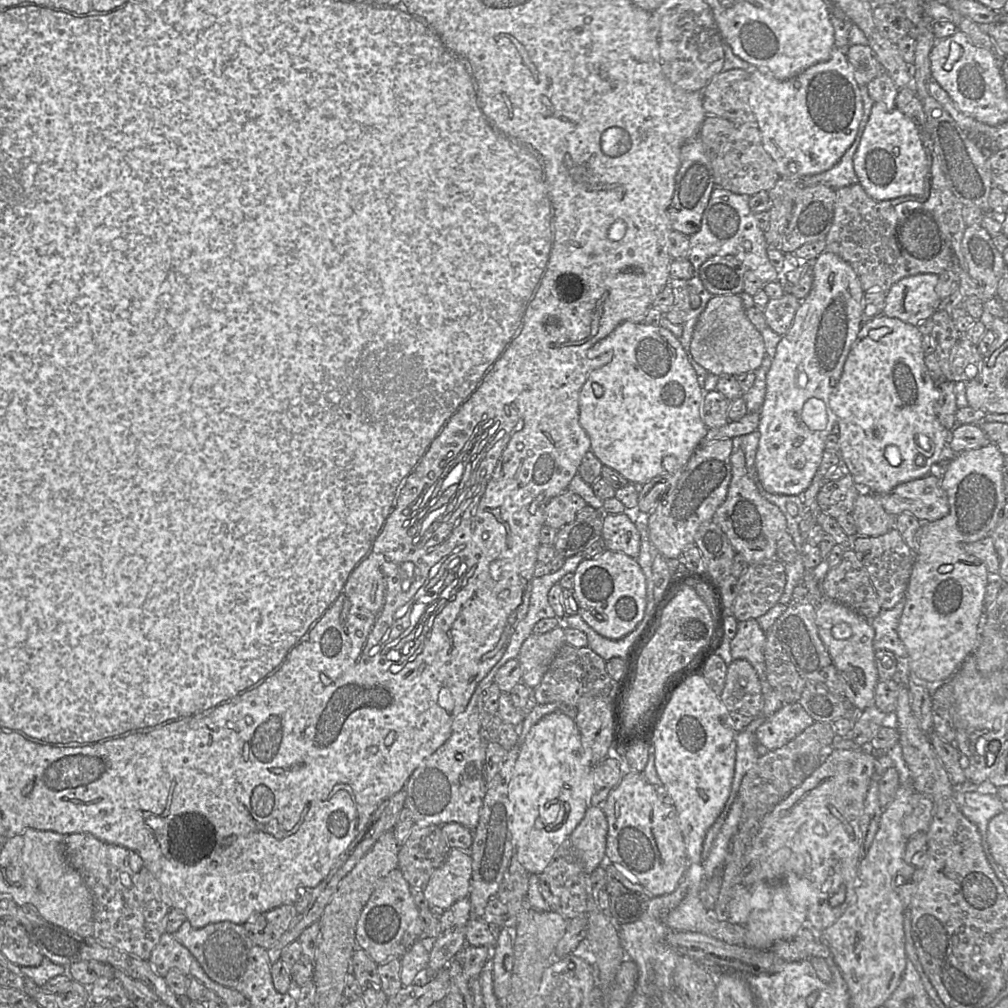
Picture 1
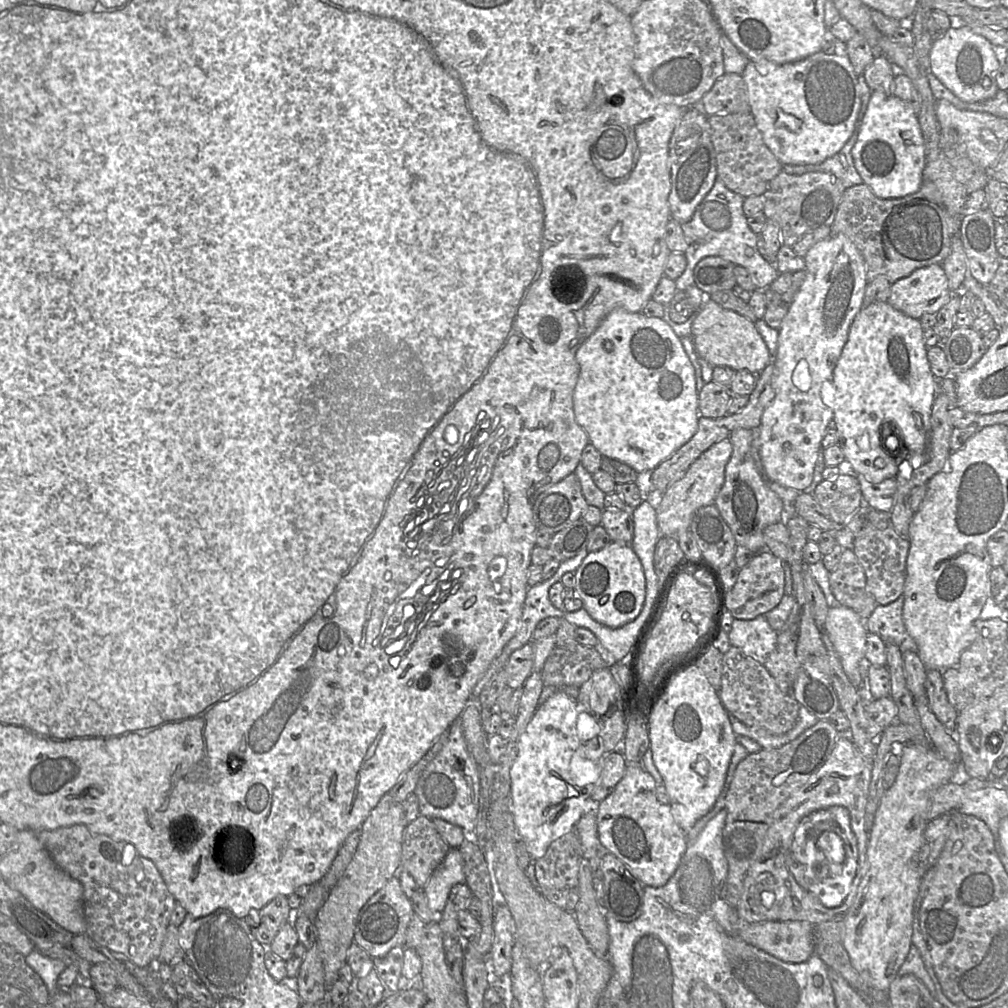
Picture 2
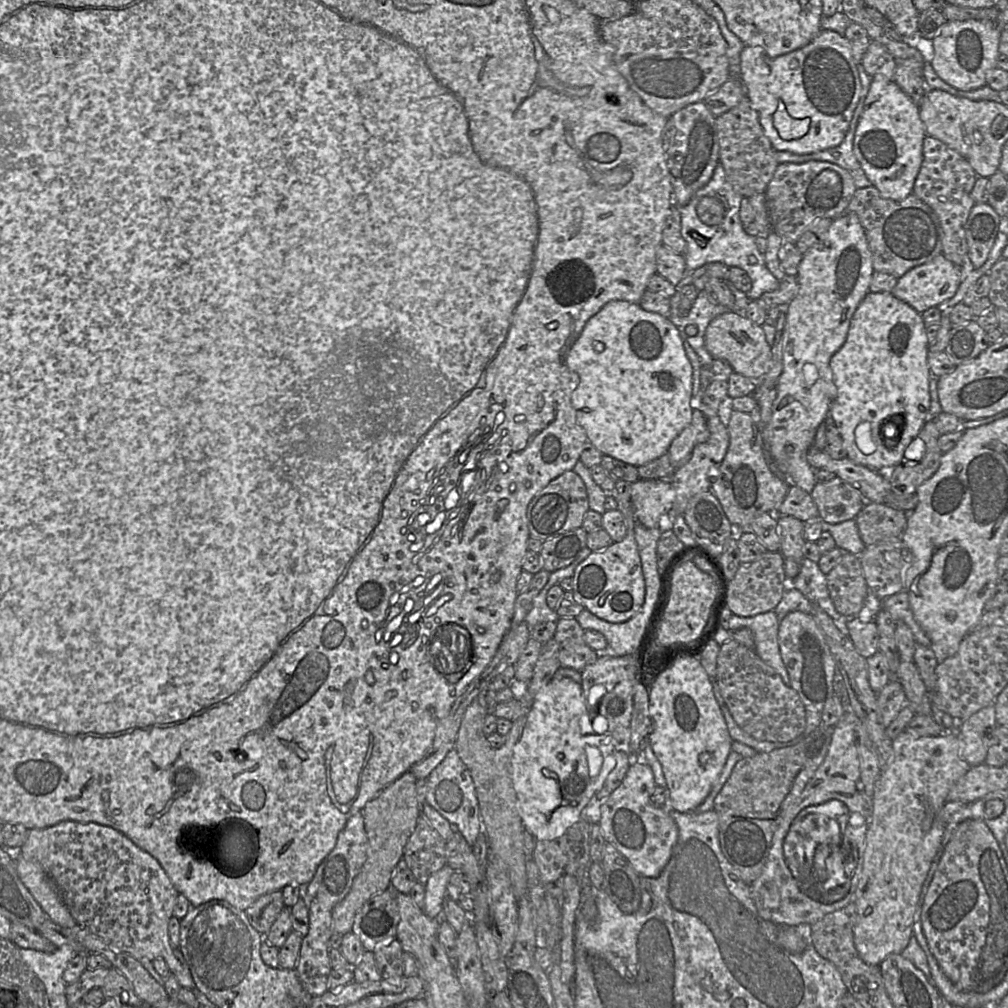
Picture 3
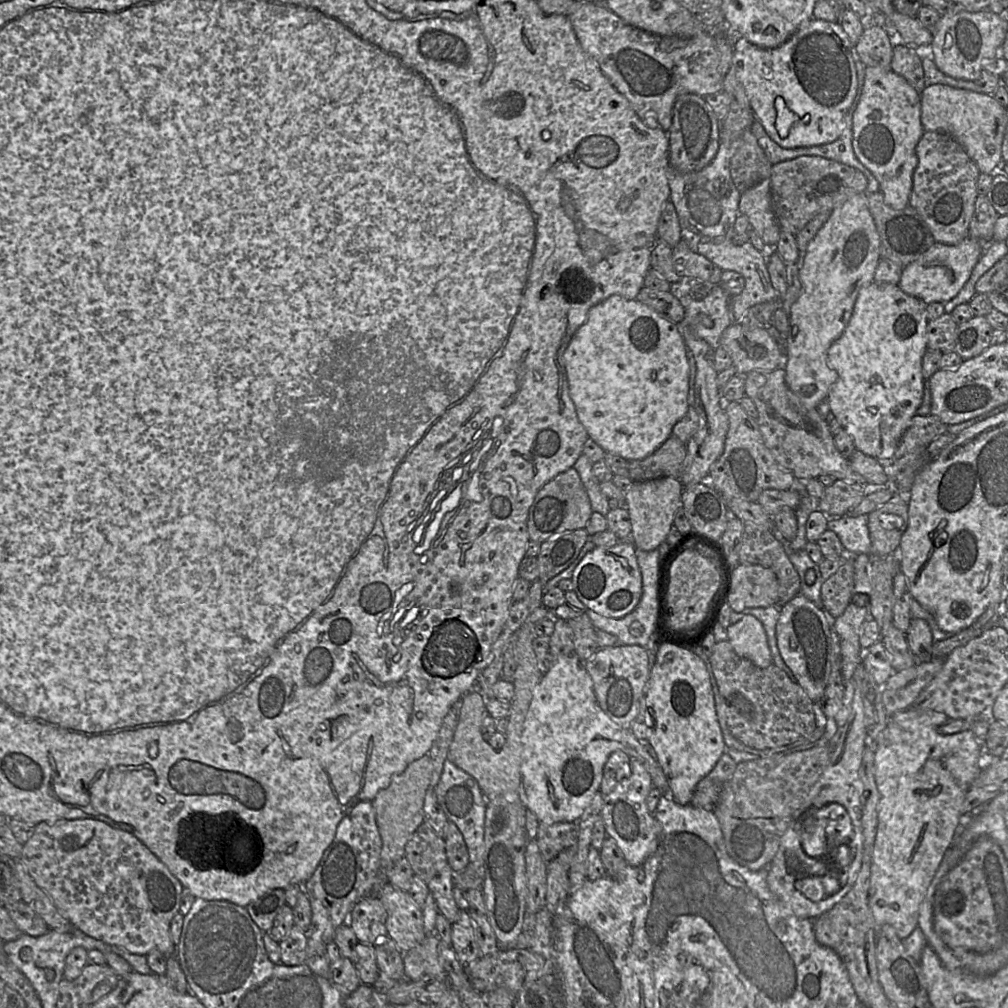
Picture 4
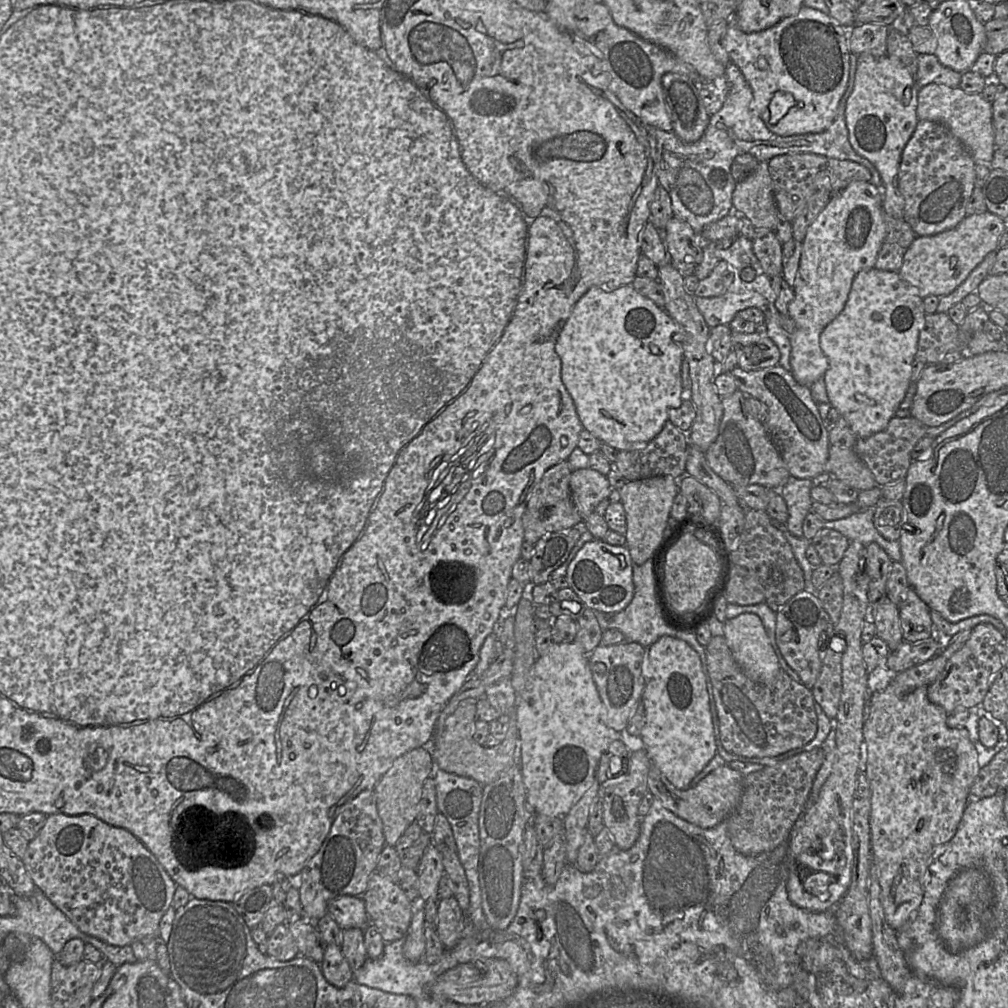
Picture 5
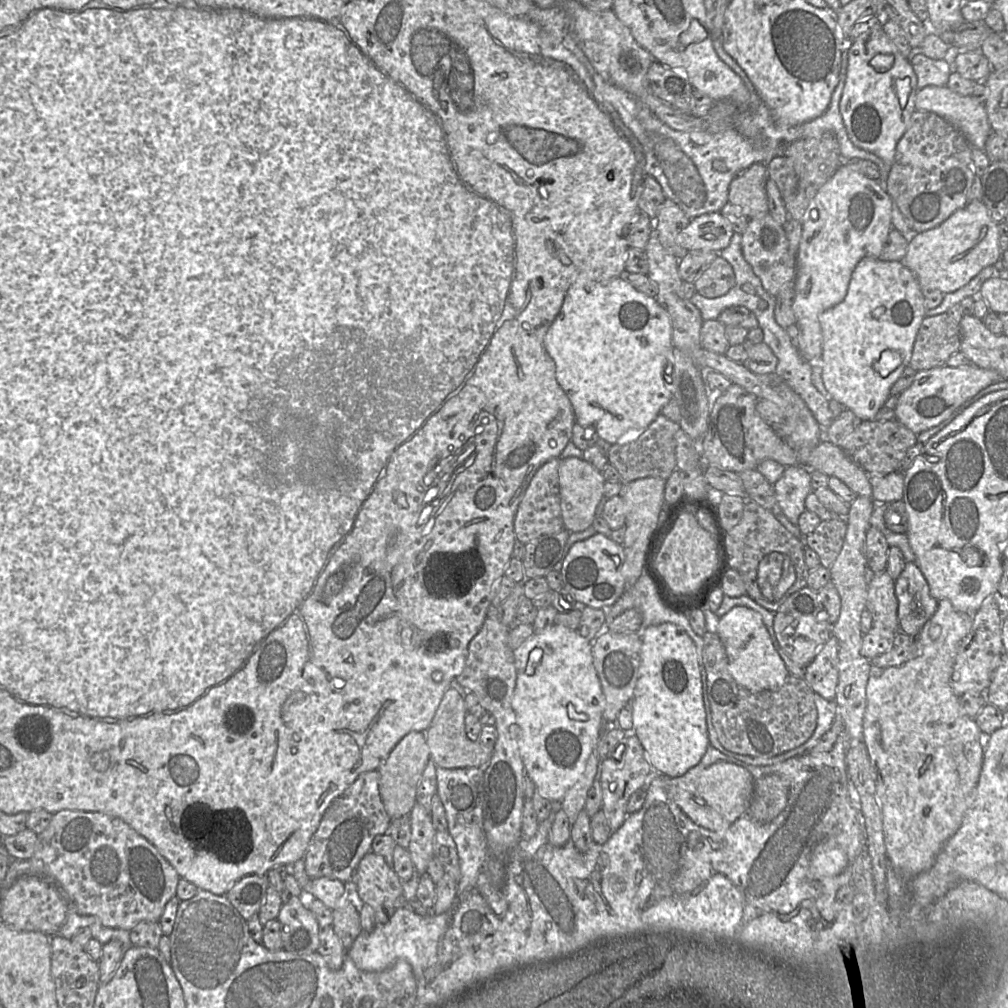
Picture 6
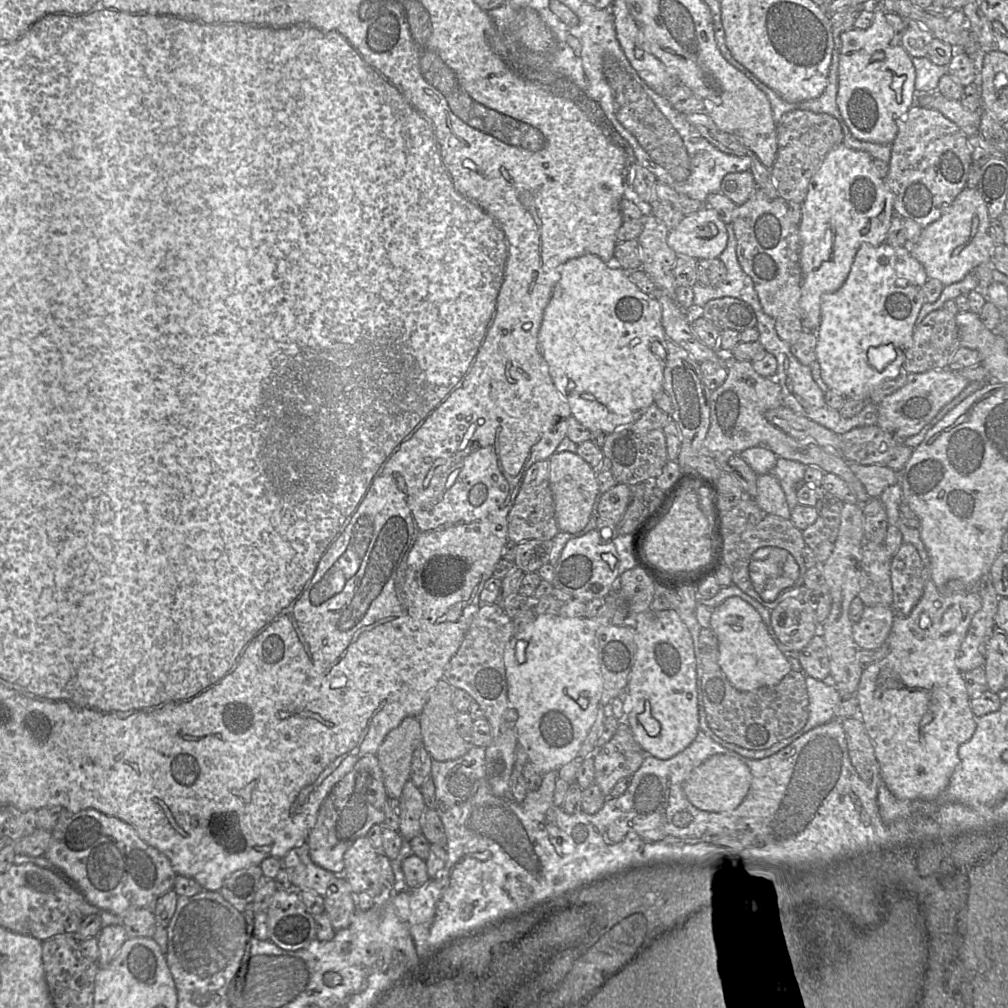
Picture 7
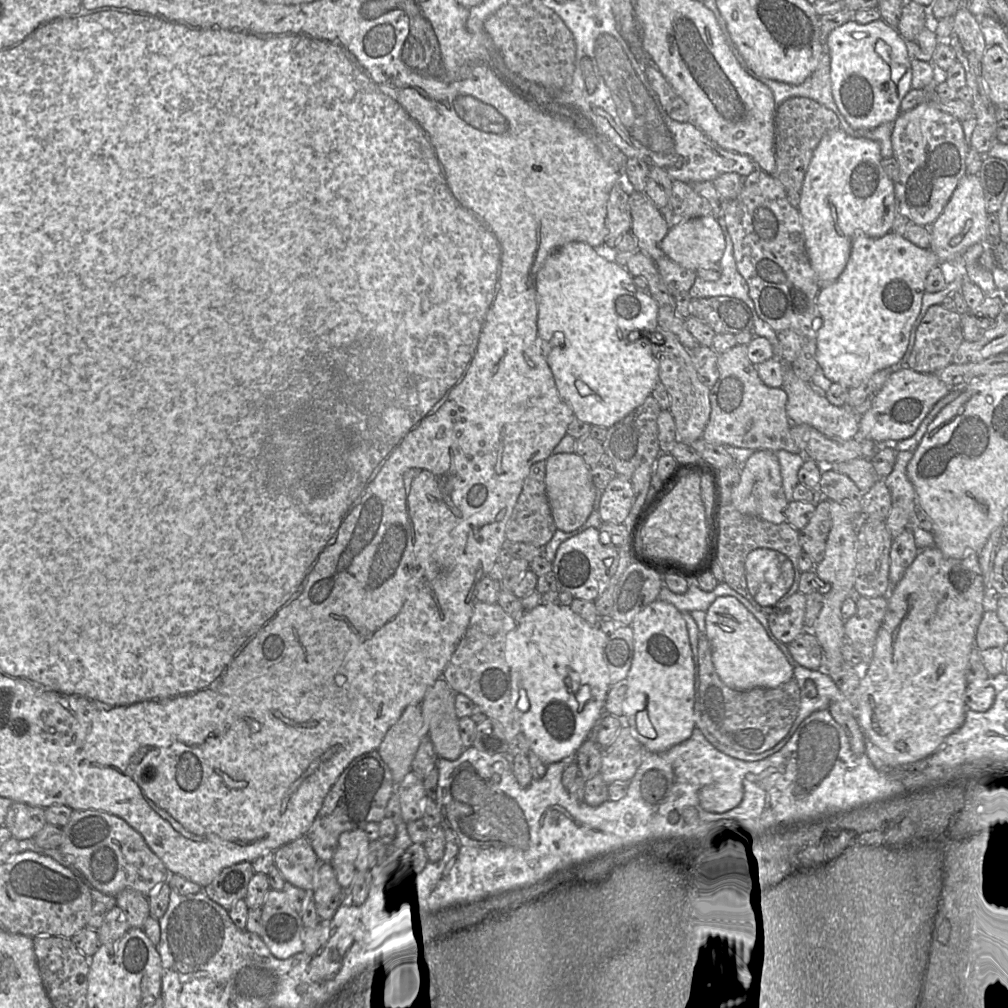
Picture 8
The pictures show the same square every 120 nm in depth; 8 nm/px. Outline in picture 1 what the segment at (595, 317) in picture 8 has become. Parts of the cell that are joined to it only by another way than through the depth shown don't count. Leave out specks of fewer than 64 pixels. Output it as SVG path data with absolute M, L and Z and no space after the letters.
M626 321L617 326L608 336L595 343L588 350L588 358L591 360L596 359L607 351L613 351L612 360L605 366L590 371L579 395L580 424L590 438L591 450L603 465L615 469L622 474L629 483L633 483L636 486L641 486L655 476L664 473L662 461L666 456L676 457L679 467L683 468L688 463L695 450L702 444L708 432L708 428L702 420L702 403L705 391L698 383L697 374L691 366L680 340L669 330L661 326Z

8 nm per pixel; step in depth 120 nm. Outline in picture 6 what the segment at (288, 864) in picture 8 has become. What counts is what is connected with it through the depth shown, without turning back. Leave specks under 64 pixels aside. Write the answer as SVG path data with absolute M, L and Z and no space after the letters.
M304 859L297 860L291 866L301 890L312 894L330 910L342 906L348 899L347 884L327 877L311 879L306 874Z

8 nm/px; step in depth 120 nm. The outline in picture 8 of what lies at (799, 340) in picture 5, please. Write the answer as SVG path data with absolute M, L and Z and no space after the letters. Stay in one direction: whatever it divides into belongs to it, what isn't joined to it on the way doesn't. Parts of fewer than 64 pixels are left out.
M842 128L828 132L813 153L800 191L798 210L804 231L806 253L820 288L830 285L841 275L856 235L879 238L891 231L897 211L897 199L894 182L884 171L882 159L878 142L850 136Z

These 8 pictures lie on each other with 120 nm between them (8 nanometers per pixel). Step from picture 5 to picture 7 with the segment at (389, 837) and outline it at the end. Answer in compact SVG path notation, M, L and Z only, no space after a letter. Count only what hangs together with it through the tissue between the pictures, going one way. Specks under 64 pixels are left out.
M414 716L404 718L380 744L376 756L389 798L400 798L404 785L411 777L413 753L421 745L421 726L419 718Z

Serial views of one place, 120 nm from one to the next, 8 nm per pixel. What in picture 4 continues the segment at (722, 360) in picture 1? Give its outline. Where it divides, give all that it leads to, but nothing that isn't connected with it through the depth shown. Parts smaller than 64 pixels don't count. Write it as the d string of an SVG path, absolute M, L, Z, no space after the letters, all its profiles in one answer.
M734 322L721 334L719 344L728 352L736 375L785 369L785 352L763 328L749 329Z

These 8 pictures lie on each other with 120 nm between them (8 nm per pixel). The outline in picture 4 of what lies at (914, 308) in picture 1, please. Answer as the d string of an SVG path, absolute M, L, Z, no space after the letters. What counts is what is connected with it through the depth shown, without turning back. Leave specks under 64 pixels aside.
M970 236L957 245L935 242L915 261L903 268L898 286L906 294L922 300L926 304L946 303L954 298L969 280L983 253L983 246Z

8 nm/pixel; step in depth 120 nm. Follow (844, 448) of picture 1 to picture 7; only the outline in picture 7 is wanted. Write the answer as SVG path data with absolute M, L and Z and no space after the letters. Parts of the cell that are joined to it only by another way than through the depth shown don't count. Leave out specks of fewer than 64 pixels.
M863 243L853 260L850 272L844 284L835 292L823 294L820 302L821 309L821 323L817 330L817 345L816 357L820 364L820 375L822 380L827 384L829 389L832 389L846 398L853 398L858 400L869 400L872 390L881 382L896 378L906 360L906 353L912 346L913 334L915 331L915 323L919 312L926 302L924 285L928 279L925 268L915 259L910 252L910 247L893 247L887 243L882 243L879 246L872 246Z

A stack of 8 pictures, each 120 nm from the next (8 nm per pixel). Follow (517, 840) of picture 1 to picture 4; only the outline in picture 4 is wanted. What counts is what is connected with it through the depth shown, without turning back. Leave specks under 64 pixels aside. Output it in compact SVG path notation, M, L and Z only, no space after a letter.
M575 654L562 656L544 671L533 691L523 723L518 790L520 800L536 815L539 823L577 823L584 809L599 791L603 767L614 751L623 751L630 758L639 760L650 774L652 786L657 788L662 796L673 799L667 779L657 761L657 755L650 744L646 746L647 743L648 741L638 740L630 729L621 728L600 708L595 697L592 679L584 667L584 662L581 662Z

